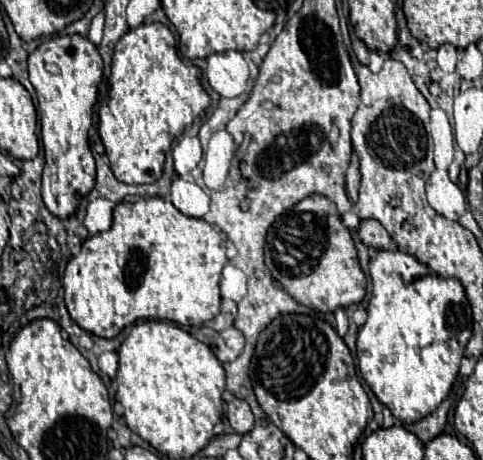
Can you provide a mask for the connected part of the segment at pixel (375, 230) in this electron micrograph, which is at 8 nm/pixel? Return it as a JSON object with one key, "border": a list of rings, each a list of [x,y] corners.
{"border":[[[364,220],[360,224],[358,236],[366,246],[370,246],[374,250],[390,250],[392,248],[392,238],[386,234],[384,226],[376,220]]]}

